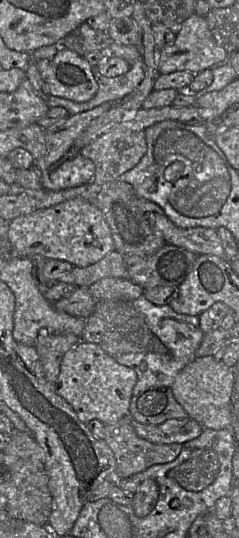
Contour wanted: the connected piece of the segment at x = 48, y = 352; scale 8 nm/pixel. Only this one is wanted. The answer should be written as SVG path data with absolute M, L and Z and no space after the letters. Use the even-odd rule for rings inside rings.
M46 328L40 330L35 348L48 382L53 384L56 381L64 355L81 340L72 333L52 334Z

